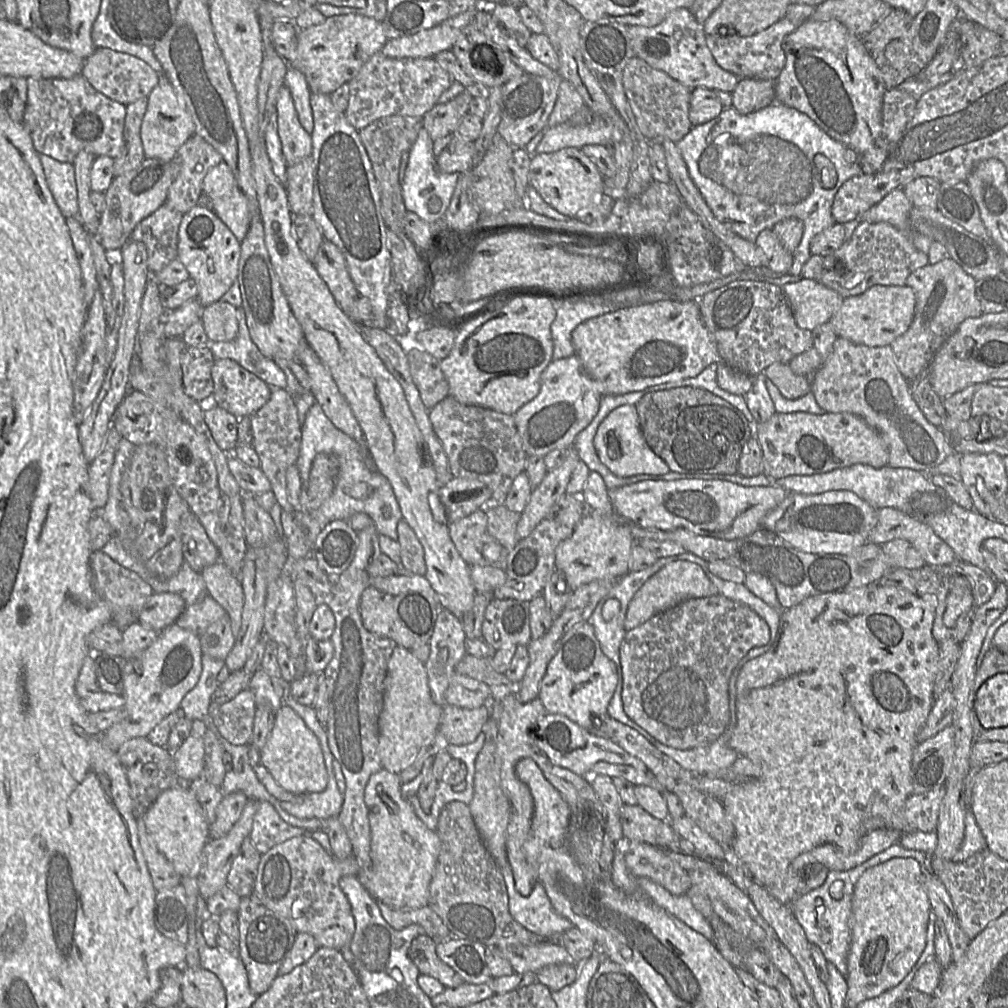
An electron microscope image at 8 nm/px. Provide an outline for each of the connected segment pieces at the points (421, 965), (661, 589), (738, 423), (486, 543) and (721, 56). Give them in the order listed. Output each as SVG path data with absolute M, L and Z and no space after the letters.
M423 933L415 937L409 946L408 955L420 974L437 979L445 988L455 988L464 983L462 977L438 957L436 942L431 937Z
M686 560L670 562L652 575L635 593L627 608L624 629L630 631L685 600L714 595L718 595L718 590L701 566Z
M684 386L647 393L634 406L647 444L665 461L670 471L725 475L737 473L739 458L752 433L743 413L729 402L706 389Z
M485 510L448 523L448 529L457 551L470 566L485 566L485 558L499 560L502 546L488 533Z
M782 18L770 27L750 36L741 36L735 33L735 30L720 29L718 33L706 34L706 43L718 65L739 78L754 77L775 81L786 62L782 41L802 22Z

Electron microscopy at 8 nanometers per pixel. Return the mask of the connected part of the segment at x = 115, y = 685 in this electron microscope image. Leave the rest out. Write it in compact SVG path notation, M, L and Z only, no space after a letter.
M95 654L96 680L102 691L123 695L126 661L122 656Z

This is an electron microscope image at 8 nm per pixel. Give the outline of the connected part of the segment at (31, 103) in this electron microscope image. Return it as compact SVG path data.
M79 74L70 79L26 78L27 103L23 117L35 150L55 160L73 163L80 151L115 159L123 148L126 106L95 90Z

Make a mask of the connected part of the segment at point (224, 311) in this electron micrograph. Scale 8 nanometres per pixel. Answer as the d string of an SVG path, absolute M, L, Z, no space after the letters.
M223 301L203 307L200 321L208 340L215 342L231 341L238 333L238 310Z

